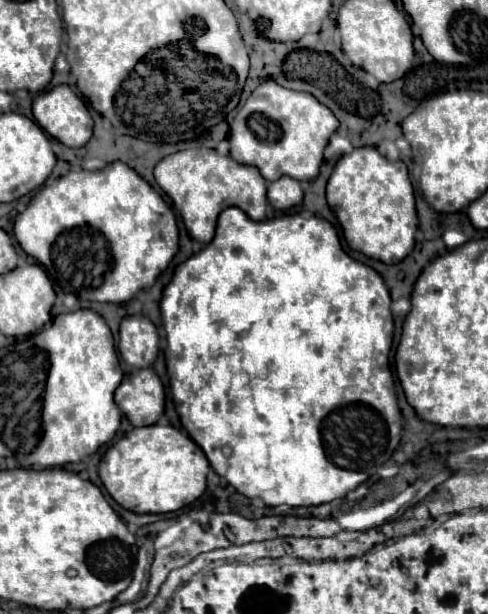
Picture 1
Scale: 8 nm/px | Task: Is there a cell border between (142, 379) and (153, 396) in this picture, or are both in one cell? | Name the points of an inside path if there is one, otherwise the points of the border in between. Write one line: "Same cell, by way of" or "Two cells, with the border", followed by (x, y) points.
Same cell, by way of (143, 398)

